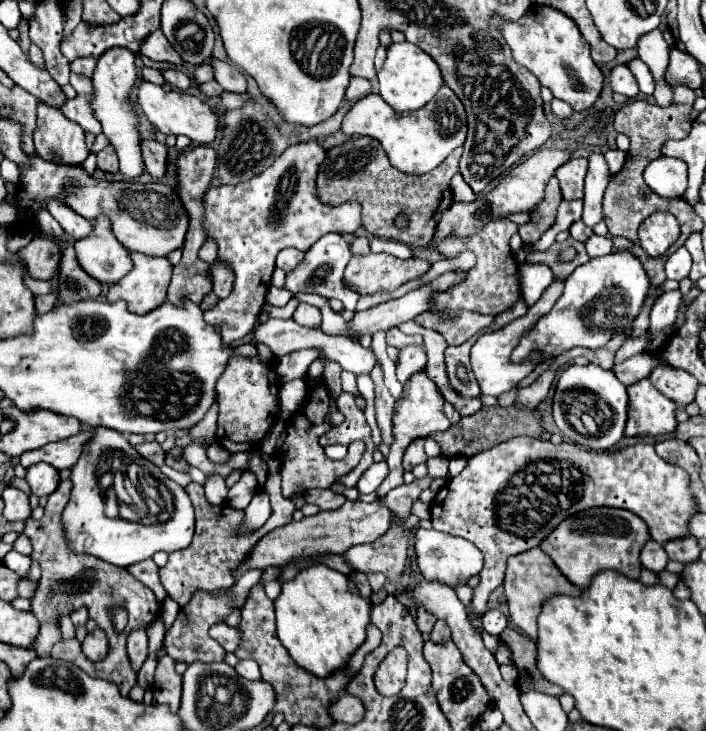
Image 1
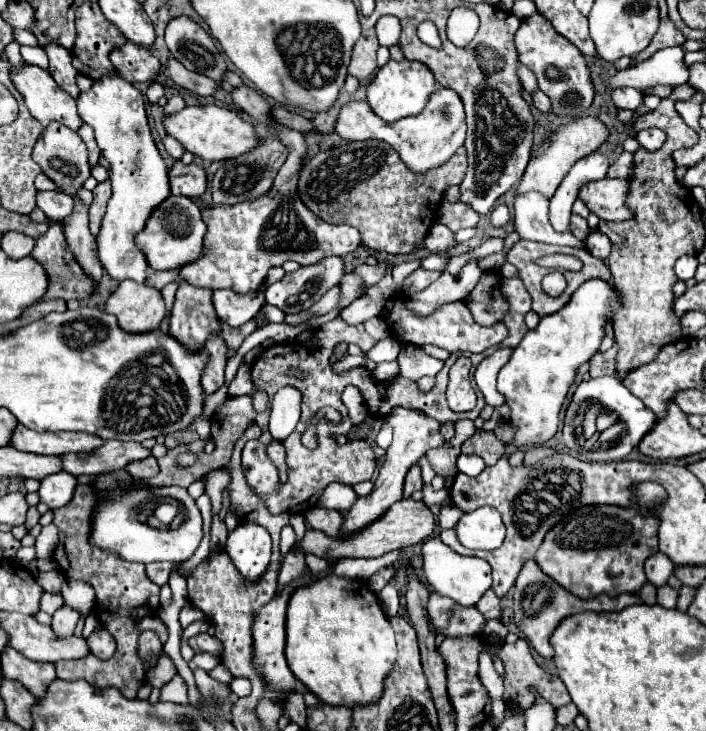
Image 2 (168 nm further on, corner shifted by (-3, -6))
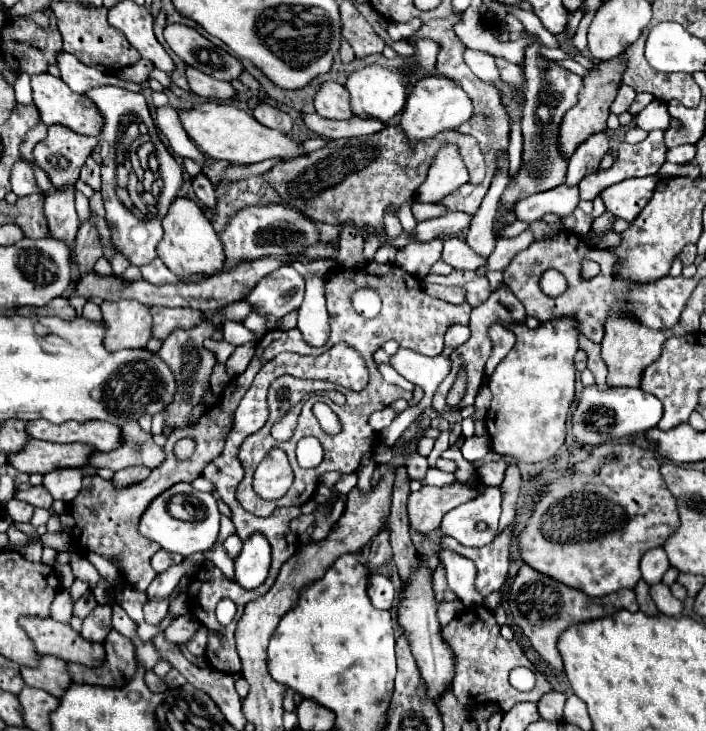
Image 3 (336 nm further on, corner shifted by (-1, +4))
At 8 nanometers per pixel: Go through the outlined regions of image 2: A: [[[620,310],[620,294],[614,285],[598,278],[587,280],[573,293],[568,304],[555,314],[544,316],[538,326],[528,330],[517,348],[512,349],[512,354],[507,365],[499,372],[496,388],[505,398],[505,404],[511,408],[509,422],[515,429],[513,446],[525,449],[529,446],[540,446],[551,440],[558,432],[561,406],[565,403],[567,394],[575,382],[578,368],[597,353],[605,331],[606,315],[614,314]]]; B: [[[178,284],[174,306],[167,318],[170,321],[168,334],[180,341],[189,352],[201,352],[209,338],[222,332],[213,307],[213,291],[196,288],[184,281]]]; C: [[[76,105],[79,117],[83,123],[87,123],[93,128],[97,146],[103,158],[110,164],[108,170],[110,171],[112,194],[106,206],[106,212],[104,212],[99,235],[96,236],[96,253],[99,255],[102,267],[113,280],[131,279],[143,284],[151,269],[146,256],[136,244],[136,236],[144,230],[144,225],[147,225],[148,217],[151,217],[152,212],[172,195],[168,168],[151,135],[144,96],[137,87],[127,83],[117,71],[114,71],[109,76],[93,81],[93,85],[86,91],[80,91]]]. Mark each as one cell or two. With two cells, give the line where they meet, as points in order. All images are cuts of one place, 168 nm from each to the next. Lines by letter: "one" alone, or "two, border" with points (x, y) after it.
A: one
B: one
C: one

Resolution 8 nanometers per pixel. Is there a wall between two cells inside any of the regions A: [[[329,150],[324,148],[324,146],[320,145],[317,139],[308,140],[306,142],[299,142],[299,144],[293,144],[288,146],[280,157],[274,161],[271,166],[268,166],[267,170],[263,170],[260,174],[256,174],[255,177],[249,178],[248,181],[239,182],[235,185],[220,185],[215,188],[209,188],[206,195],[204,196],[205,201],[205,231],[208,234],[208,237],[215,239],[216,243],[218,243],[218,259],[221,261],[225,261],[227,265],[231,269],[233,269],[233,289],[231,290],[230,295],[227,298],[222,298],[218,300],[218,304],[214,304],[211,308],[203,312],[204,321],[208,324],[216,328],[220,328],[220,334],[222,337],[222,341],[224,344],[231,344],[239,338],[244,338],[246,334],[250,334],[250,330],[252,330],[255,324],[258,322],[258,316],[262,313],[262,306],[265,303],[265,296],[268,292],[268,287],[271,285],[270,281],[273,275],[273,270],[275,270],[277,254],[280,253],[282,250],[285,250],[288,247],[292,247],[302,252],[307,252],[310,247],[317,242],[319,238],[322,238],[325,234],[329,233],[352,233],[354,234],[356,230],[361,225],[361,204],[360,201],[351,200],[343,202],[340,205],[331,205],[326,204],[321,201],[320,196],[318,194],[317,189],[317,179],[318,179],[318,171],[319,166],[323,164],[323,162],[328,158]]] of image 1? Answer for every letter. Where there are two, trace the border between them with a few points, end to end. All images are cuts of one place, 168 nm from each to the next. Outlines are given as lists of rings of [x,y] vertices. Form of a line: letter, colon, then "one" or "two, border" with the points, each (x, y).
A: one

